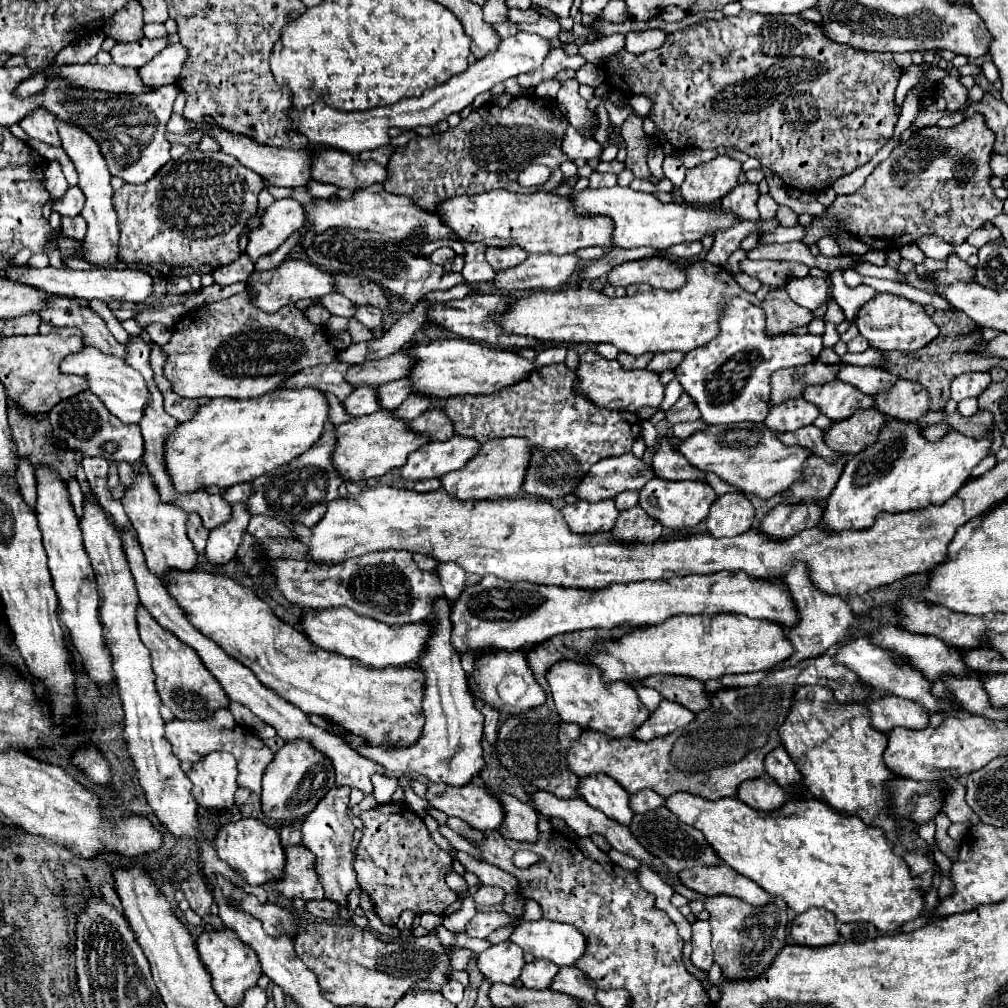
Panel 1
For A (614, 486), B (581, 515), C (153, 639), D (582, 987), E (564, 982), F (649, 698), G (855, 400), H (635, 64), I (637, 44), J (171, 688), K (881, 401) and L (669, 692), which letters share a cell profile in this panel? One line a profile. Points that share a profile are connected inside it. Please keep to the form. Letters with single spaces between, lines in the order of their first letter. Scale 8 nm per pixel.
A
B
C J
D E
F
G
H
I
K
L

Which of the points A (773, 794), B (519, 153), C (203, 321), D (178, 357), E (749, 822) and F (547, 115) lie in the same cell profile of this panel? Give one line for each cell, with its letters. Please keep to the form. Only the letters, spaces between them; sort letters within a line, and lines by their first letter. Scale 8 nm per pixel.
A
B F
C D
E

